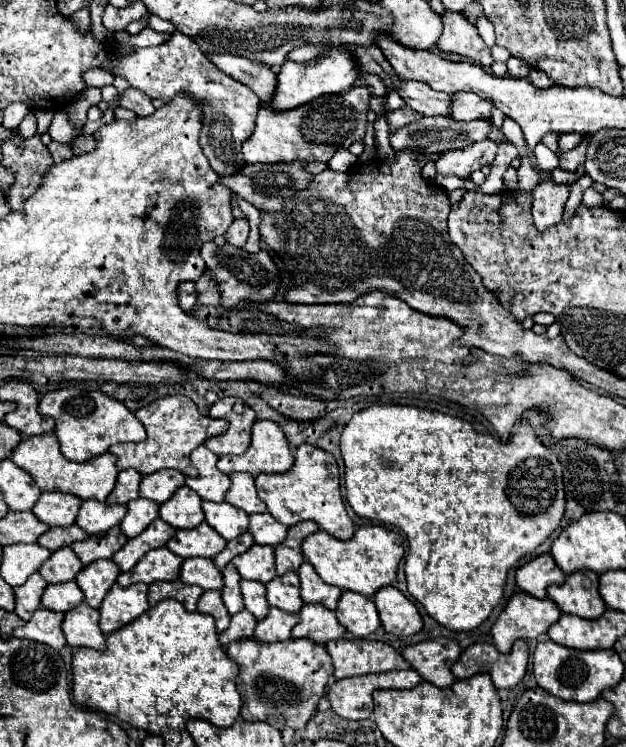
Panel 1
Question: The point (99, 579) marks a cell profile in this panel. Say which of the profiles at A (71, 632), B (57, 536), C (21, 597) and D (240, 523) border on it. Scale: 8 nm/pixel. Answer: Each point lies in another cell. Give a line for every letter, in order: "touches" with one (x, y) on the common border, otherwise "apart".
A: touches (90, 605)
B: apart
C: apart
D: apart

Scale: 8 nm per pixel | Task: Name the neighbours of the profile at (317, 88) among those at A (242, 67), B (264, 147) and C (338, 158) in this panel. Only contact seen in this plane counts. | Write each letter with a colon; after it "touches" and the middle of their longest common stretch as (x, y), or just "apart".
A: touches (274, 90)
B: touches (309, 100)
C: apart

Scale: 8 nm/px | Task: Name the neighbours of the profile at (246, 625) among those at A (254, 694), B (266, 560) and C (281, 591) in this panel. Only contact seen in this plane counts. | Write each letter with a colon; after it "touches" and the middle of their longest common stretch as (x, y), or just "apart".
A: touches (239, 640)
B: apart
C: apart

